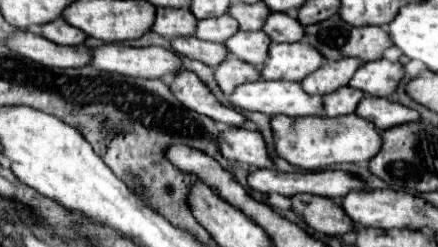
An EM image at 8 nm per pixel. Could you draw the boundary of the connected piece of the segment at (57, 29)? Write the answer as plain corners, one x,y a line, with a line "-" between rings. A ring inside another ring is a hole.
58,18
58,22
48,22
42,26
42,36
56,42
56,44
68,44
68,46
78,46
84,44
86,34
74,26
70,26
66,20

